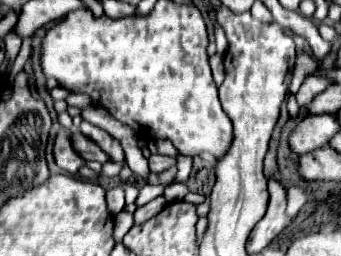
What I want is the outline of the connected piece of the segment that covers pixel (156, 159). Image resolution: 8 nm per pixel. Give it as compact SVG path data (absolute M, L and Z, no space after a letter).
M150 156L150 172L164 172L176 164L176 158L170 156Z

